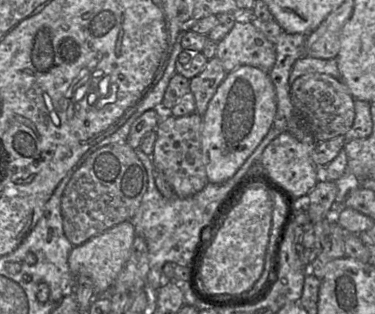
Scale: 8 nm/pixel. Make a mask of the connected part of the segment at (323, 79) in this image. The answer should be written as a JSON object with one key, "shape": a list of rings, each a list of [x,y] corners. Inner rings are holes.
{"shape":[[[308,73],[298,77],[290,86],[294,118],[304,124],[314,142],[345,135],[355,118],[354,97],[341,79],[324,73]]]}

